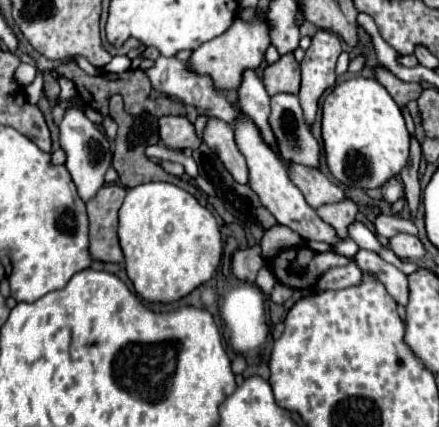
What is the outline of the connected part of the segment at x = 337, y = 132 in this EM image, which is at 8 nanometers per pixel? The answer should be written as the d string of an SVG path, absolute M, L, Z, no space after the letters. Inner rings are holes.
M349 79L323 101L323 149L333 177L343 187L375 189L399 175L409 159L409 133L399 105L375 79Z

